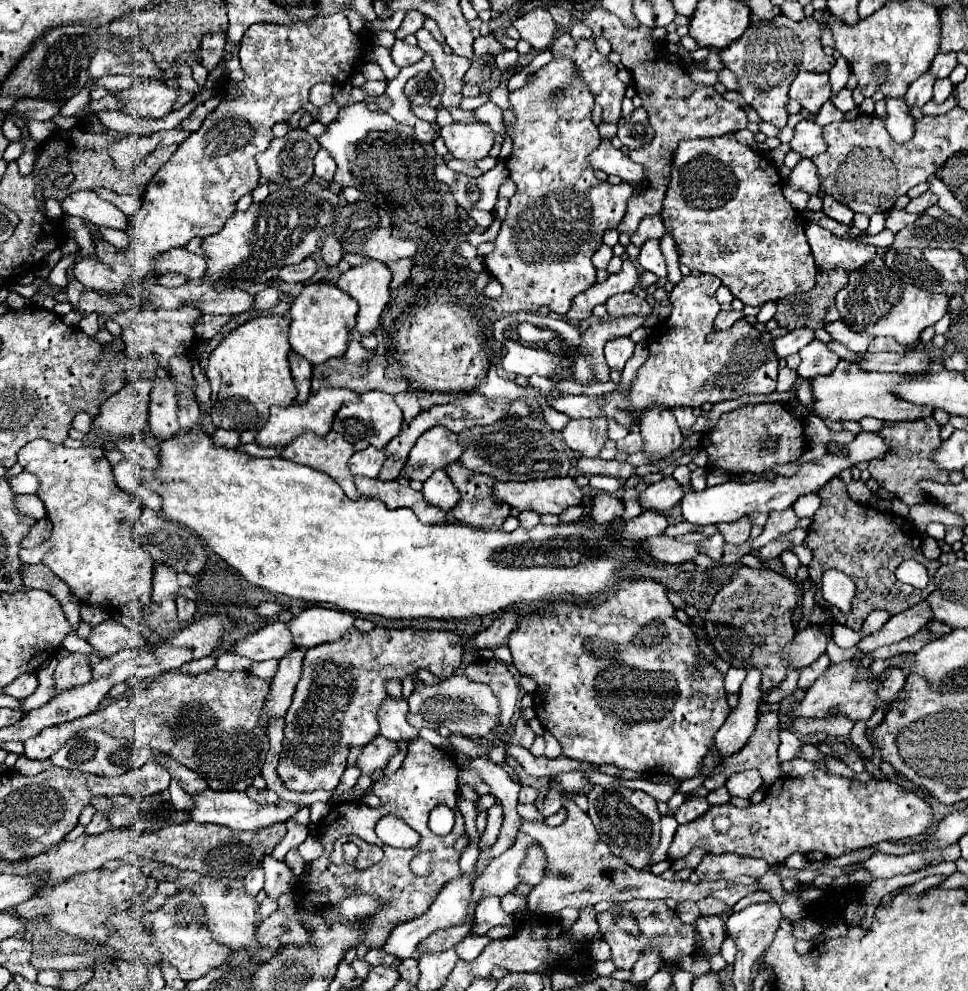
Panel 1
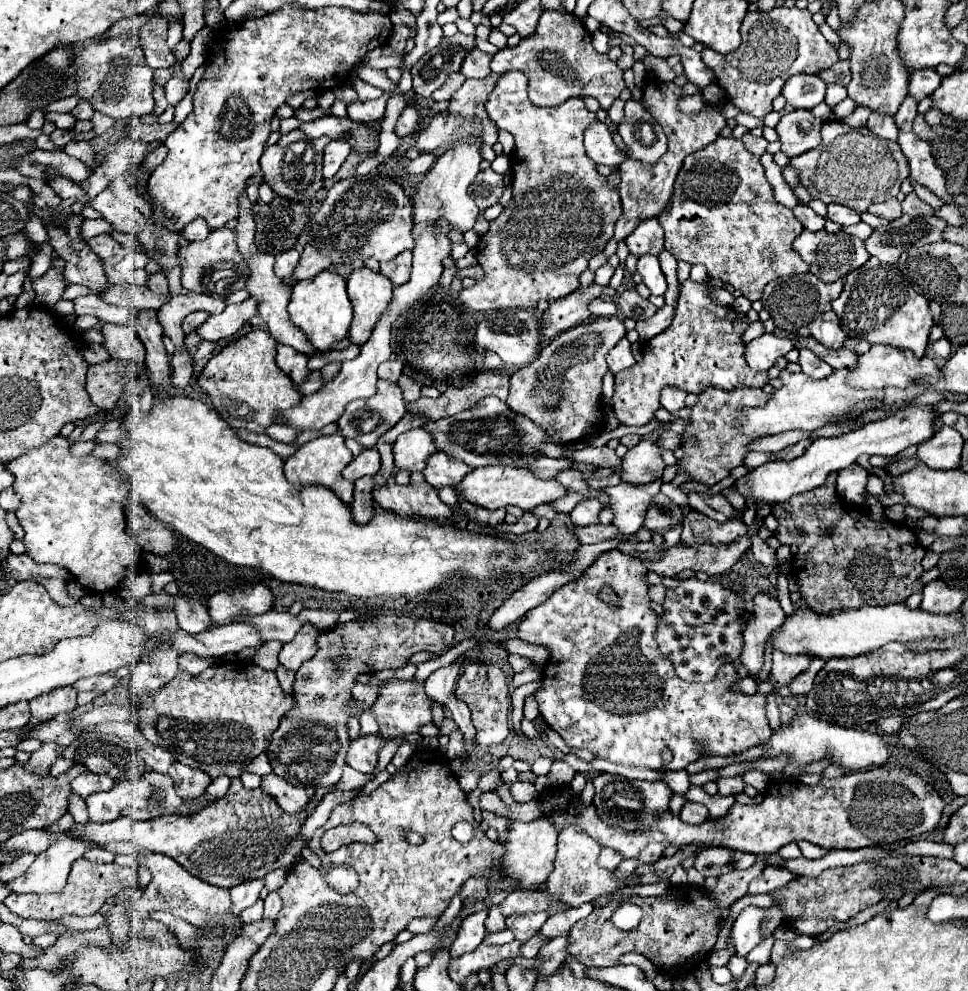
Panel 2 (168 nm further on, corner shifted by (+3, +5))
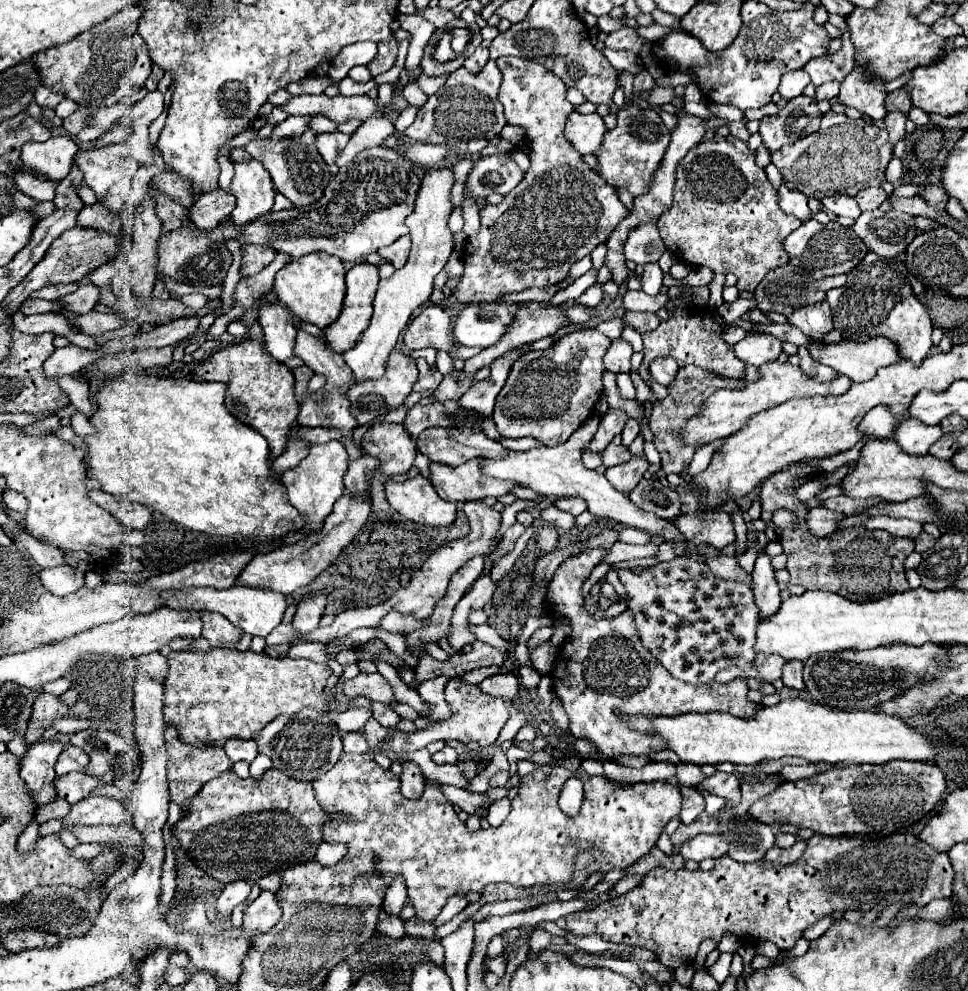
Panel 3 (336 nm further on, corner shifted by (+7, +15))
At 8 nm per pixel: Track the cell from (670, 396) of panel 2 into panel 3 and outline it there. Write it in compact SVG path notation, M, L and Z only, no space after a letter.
M670 358L654 360L654 364L650 366L650 374L662 386L670 386L678 374L678 364L674 364L674 360L670 360Z

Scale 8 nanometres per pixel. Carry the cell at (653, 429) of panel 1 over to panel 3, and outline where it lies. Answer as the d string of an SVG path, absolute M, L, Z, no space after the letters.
M632 456L626 464L618 464L606 470L606 478L610 480L610 484L614 488L618 488L620 492L630 492L644 476L644 472L648 470L650 462L646 458L640 456Z

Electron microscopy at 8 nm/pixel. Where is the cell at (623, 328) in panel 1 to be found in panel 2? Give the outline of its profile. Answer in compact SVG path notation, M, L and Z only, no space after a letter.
M618 316L598 318L592 324L582 324L558 334L544 346L540 356L516 370L510 380L506 404L516 414L530 418L547 432L547 442L557 439L560 444L572 444L586 436L602 422L602 376L608 372L606 354L624 338L626 328Z

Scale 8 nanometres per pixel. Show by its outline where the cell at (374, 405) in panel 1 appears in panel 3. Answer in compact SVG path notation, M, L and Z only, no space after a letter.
M392 352L390 358L388 358L388 364L386 364L386 374L378 380L368 380L366 384L358 384L358 386L352 386L346 394L348 402L350 402L350 414L356 418L358 426L368 426L372 424L376 418L380 418L382 414L386 414L388 410L394 410L398 408L406 396L412 392L412 386L418 378L418 368L416 368L416 362L400 352Z

